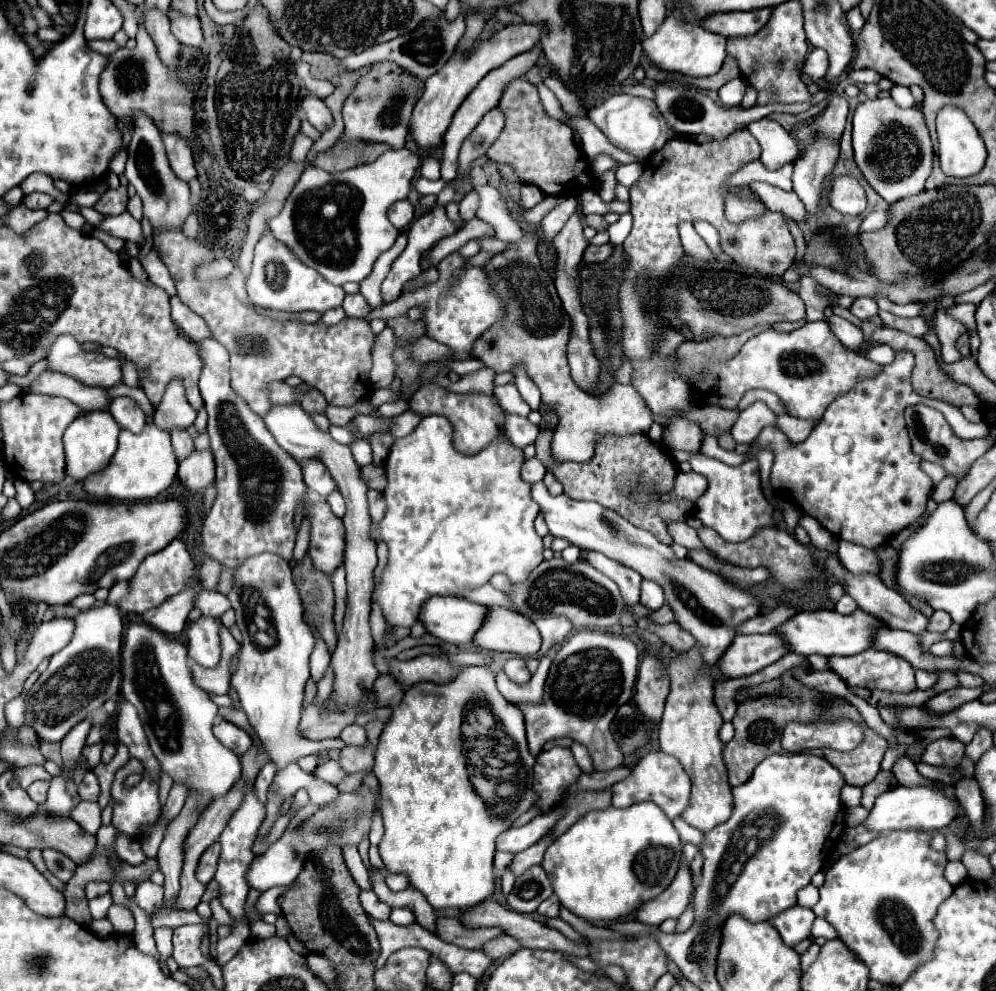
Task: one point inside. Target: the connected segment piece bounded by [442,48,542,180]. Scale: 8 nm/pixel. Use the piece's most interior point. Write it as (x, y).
(485, 96)

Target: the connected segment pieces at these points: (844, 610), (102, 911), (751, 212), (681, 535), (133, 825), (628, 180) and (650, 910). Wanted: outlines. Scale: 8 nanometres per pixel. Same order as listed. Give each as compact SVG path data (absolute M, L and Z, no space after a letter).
M842 596L842 598L836 602L836 606L834 606L834 610L840 612L840 614L850 614L850 612L856 610L856 608L858 608L858 604L856 604L850 596Z
M100 896L100 898L94 898L90 902L90 912L92 912L92 918L94 920L100 920L100 918L106 918L108 914L108 908L112 906L112 896Z
M725 192L726 218L735 224L743 223L751 218L761 217L765 211L765 205L755 196L740 199L730 192Z
M676 522L676 524L670 524L668 528L672 532L672 538L676 544L680 546L686 546L688 550L706 550L704 544L700 542L698 534L694 528L690 528L686 522Z
M130 758L130 762L116 772L116 780L112 786L112 798L114 798L112 826L118 832L136 836L136 832L144 824L158 820L161 806L158 784L150 782L148 778L142 778L142 782L128 788L124 786L124 782L130 774L142 774L142 764L138 760Z
M634 162L634 164L624 164L624 166L618 166L616 168L616 180L624 186L632 186L640 176L642 176L642 164L640 162Z
M682 862L674 882L656 900L644 904L644 908L636 912L636 920L660 926L668 918L680 918L680 914L690 904L692 894L694 894L694 878L688 862Z

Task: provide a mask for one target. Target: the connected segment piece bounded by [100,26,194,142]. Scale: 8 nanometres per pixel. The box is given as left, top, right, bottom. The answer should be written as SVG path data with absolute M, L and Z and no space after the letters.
M146 28L136 36L138 46L134 50L120 48L112 56L108 56L108 64L100 74L100 94L104 96L104 104L114 114L114 118L126 118L130 128L134 128L134 114L144 112L152 118L156 128L164 134L176 134L184 140L194 140L194 92L176 78L172 68L166 68L156 52L152 38Z

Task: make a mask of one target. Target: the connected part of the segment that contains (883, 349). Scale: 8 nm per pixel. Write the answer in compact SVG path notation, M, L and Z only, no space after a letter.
M872 344L866 350L866 358L876 364L888 364L894 360L894 350L888 348L888 344Z

